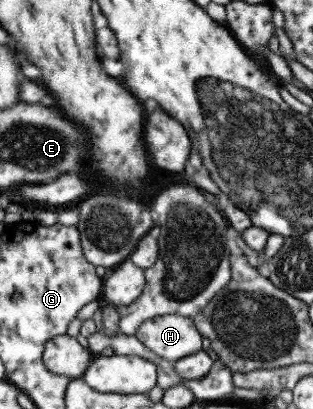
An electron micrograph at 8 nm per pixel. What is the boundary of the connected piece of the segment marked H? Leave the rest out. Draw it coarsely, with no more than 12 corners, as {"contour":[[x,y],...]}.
{"contour":[[191,317],[143,320],[134,336],[169,361],[201,350]]}

